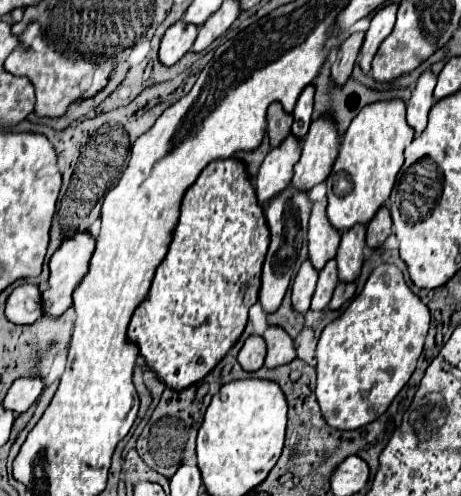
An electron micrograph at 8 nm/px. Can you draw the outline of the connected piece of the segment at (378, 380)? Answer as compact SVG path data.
M394 264L378 266L364 284L360 296L356 296L350 302L350 306L344 310L340 318L330 322L322 330L322 336L318 340L316 398L326 422L336 430L356 430L380 418L388 410L396 394L410 380L416 362L422 354L428 326L430 326L430 312L422 304L422 300L416 294L412 294L412 290L406 286L402 272Z

